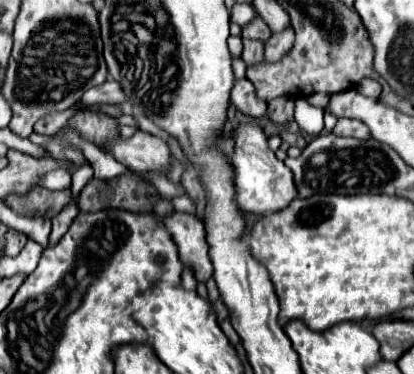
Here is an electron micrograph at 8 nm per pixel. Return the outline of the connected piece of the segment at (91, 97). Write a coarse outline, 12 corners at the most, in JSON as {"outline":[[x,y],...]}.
{"outline":[[105,81],[81,97],[83,105],[119,105],[125,93]]}

